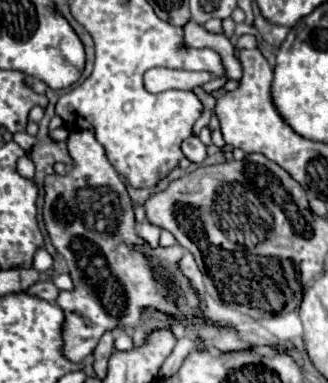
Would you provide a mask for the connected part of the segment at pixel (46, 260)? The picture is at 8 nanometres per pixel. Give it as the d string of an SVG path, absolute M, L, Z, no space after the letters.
M40 250L40 252L36 252L34 268L36 268L38 272L46 272L46 270L50 270L52 266L54 266L54 260L52 260L52 256L50 256L46 250Z

